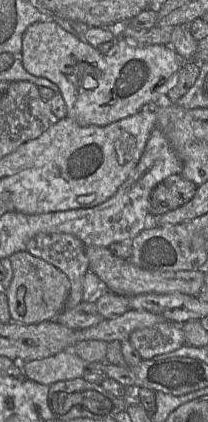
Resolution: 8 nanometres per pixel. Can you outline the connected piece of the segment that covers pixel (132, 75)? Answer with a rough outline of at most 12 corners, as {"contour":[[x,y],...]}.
{"contour":[[53,21],[22,37],[28,73],[67,116],[107,126],[165,100],[170,45],[102,54]]}

